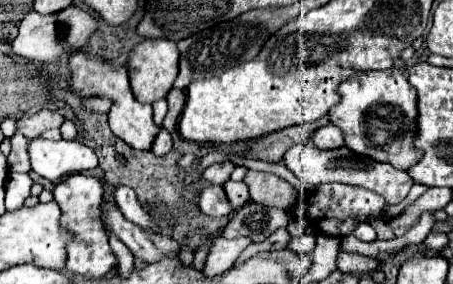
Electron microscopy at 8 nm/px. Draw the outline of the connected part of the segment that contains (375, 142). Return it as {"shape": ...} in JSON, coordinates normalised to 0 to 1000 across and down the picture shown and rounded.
{"shape":[[[887,236],[799,250],[746,299],[746,335],[751,363],[728,384],[724,412],[759,468],[759,511],[768,525],[892,602],[936,553],[936,532],[914,518],[914,482],[923,468],[923,327]]]}

